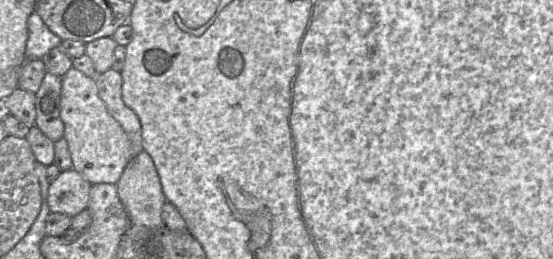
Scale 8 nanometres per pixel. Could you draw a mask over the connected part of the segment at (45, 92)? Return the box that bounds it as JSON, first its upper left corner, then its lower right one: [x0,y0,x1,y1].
[35,73,64,142]

